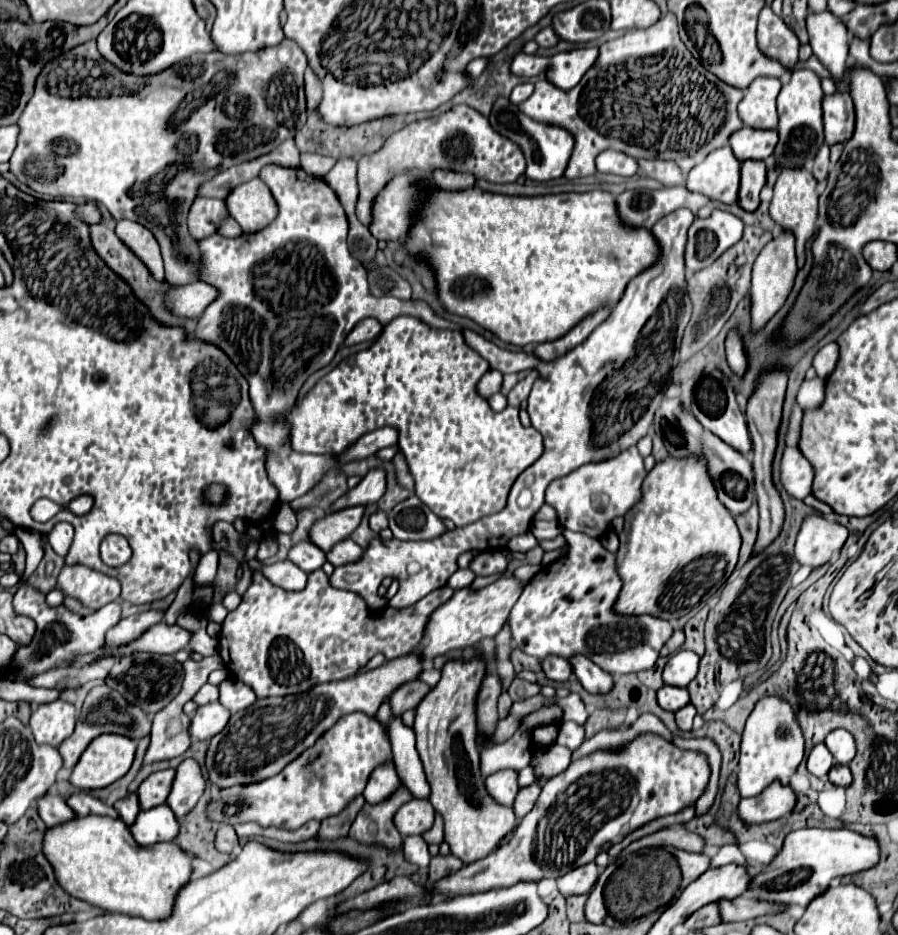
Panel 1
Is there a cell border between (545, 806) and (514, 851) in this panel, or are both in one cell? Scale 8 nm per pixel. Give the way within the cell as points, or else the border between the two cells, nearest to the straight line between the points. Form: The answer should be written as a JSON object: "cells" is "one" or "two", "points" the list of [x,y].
{"cells":"one","points":[[532,821],[522,848]]}

